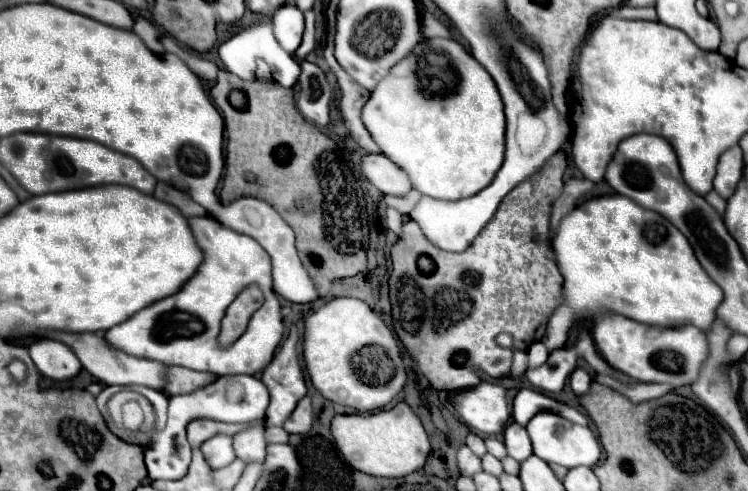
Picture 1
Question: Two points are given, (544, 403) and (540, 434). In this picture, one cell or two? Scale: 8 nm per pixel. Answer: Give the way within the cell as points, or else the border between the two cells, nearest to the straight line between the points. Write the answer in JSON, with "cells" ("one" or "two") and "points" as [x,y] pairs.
{"cells":"two","points":[[526,427],[531,418],[534,418],[539,412],[546,411],[564,416],[572,423],[580,424],[581,426],[591,425]]}

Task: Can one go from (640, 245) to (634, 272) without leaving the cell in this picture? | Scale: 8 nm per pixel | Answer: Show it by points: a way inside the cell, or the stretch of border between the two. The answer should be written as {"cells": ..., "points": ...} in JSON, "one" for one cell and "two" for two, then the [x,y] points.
{"cells":"one","points":[[639,265]]}

